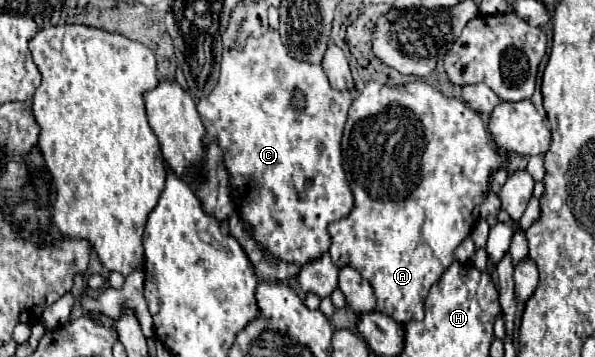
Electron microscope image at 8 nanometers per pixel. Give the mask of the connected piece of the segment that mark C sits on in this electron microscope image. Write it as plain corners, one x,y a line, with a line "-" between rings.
268,30
260,38
248,38
244,50
226,50
218,86
198,100
198,114
206,128
204,144
216,138
222,148
240,216
252,226
256,242
284,262
304,266
328,252
328,224
348,216
354,208
340,152
350,104
352,94
334,90
322,66
290,58
276,30

